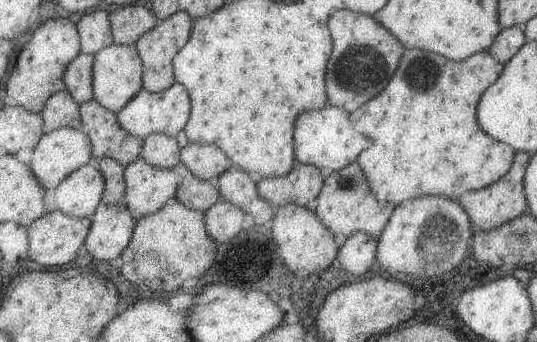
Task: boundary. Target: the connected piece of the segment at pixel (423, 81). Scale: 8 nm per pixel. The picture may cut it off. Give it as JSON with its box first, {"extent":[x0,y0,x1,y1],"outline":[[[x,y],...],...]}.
{"extent":[348,49,515,203],"outline":[[[406,49],[399,60],[397,70],[393,74],[393,78],[389,80],[389,84],[385,86],[385,90],[381,94],[377,94],[375,98],[367,100],[365,104],[361,104],[355,112],[348,114],[348,120],[351,124],[351,128],[362,136],[368,138],[372,142],[371,147],[361,152],[355,160],[363,172],[367,185],[373,194],[373,197],[381,203],[406,201],[409,199],[415,199],[416,197],[423,196],[443,196],[453,201],[457,201],[460,195],[463,195],[466,191],[477,191],[501,179],[501,176],[505,175],[505,172],[509,171],[512,161],[514,160],[515,152],[507,145],[497,140],[493,140],[491,136],[488,136],[485,132],[479,128],[476,118],[476,109],[478,101],[481,99],[481,94],[501,75],[503,65],[499,64],[497,60],[494,60],[486,51],[474,53],[472,56],[465,58],[463,61],[451,61],[445,59],[436,53],[429,53],[420,49]]]}

